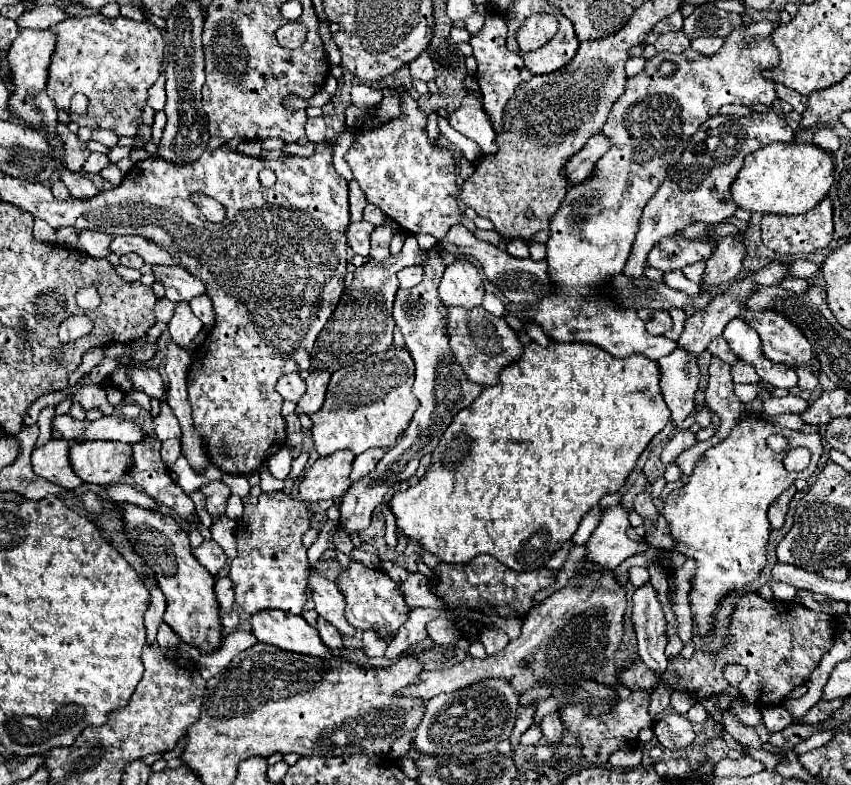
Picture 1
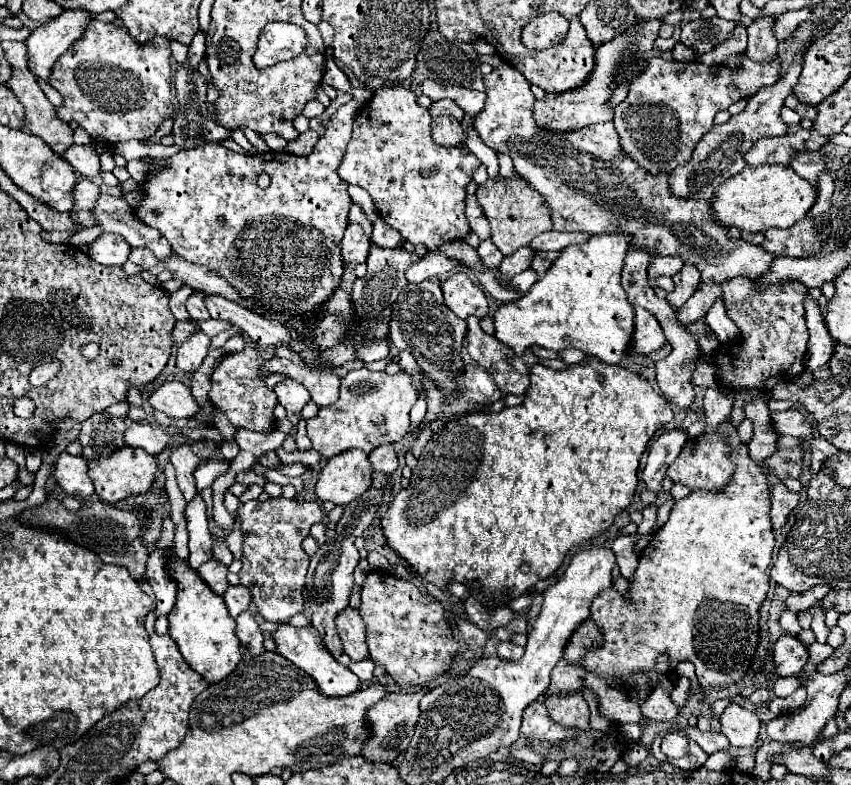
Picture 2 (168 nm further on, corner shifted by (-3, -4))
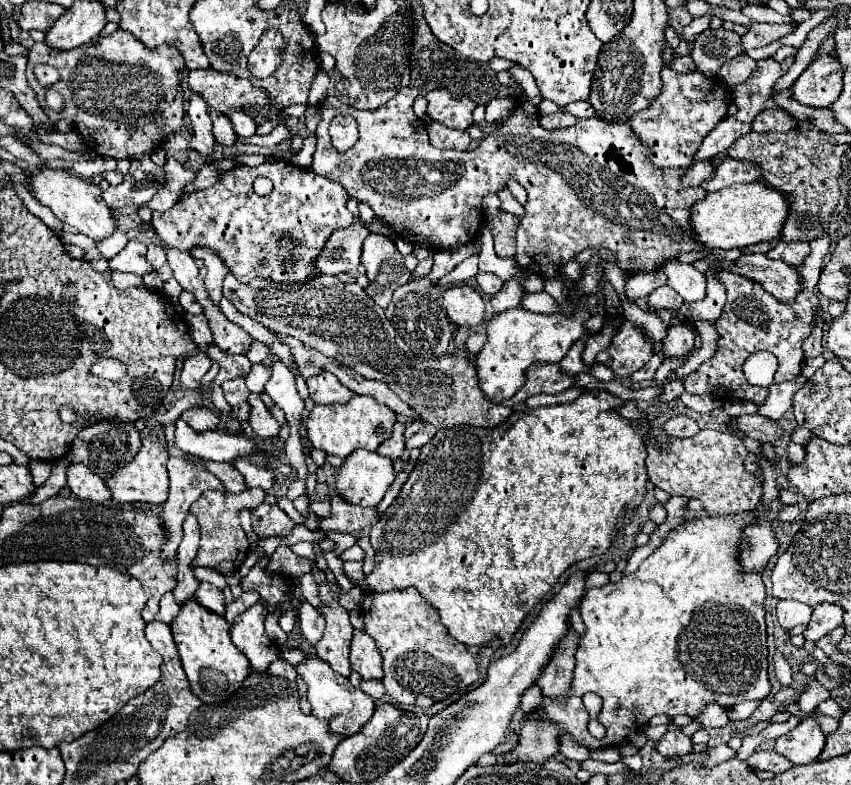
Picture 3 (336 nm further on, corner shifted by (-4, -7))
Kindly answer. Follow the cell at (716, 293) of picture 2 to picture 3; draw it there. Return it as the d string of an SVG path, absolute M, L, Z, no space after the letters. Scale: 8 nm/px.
M683 322L667 330L667 336L663 340L663 352L665 356L683 356L693 348L693 342L695 342L695 330L687 322Z

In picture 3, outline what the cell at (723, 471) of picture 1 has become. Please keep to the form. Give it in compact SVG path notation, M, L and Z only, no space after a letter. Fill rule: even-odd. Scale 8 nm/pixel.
M747 510L747 512L737 512L737 514L727 514L727 516L699 516L699 518L689 518L683 524L679 524L677 528L673 528L669 532L669 536L663 540L663 544L639 566L639 570L635 570L629 576L623 576L617 584L605 584L601 588L591 588L585 598L581 600L581 618L587 626L585 636L579 640L577 652L575 652L575 678L573 678L573 688L567 694L567 704L555 704L555 700L543 700L543 708L539 712L535 712L533 716L525 716L525 722L521 726L521 742L519 746L509 752L509 756L501 762L517 762L517 760L531 760L531 762L547 762L551 756L557 754L557 736L565 730L571 732L573 738L587 746L589 750L597 750L603 746L611 746L611 744L619 744L627 738L627 730L639 730L643 724L647 724L655 714L667 714L667 716L677 716L677 714L689 714L691 718L695 718L699 714L699 710L709 704L709 702L719 702L725 708L731 708L739 702L745 700L763 700L769 690L769 678L767 678L767 632L765 632L765 586L761 580L759 572L745 572L741 562L739 562L739 552L743 550L743 546L747 544L747 540L743 538L743 528L749 524L755 524L757 516L755 510ZM585 692L597 692L603 698L603 708L599 714L599 722L607 728L607 734L599 740L593 738L587 730L589 724L589 714L583 706L583 694Z

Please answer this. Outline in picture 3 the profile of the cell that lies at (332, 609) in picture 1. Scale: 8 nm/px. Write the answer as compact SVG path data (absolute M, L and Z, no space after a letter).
M355 630L351 640L351 668L363 676L363 680L383 678L381 656L375 640L365 630Z

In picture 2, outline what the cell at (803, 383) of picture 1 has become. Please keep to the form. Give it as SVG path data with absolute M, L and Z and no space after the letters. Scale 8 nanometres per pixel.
M810 295L806 297L804 307L806 307L806 323L808 323L808 331L810 331L806 369L814 373L822 365L826 365L830 361L830 357L834 355L834 339L828 335L824 319L818 309L818 303Z

